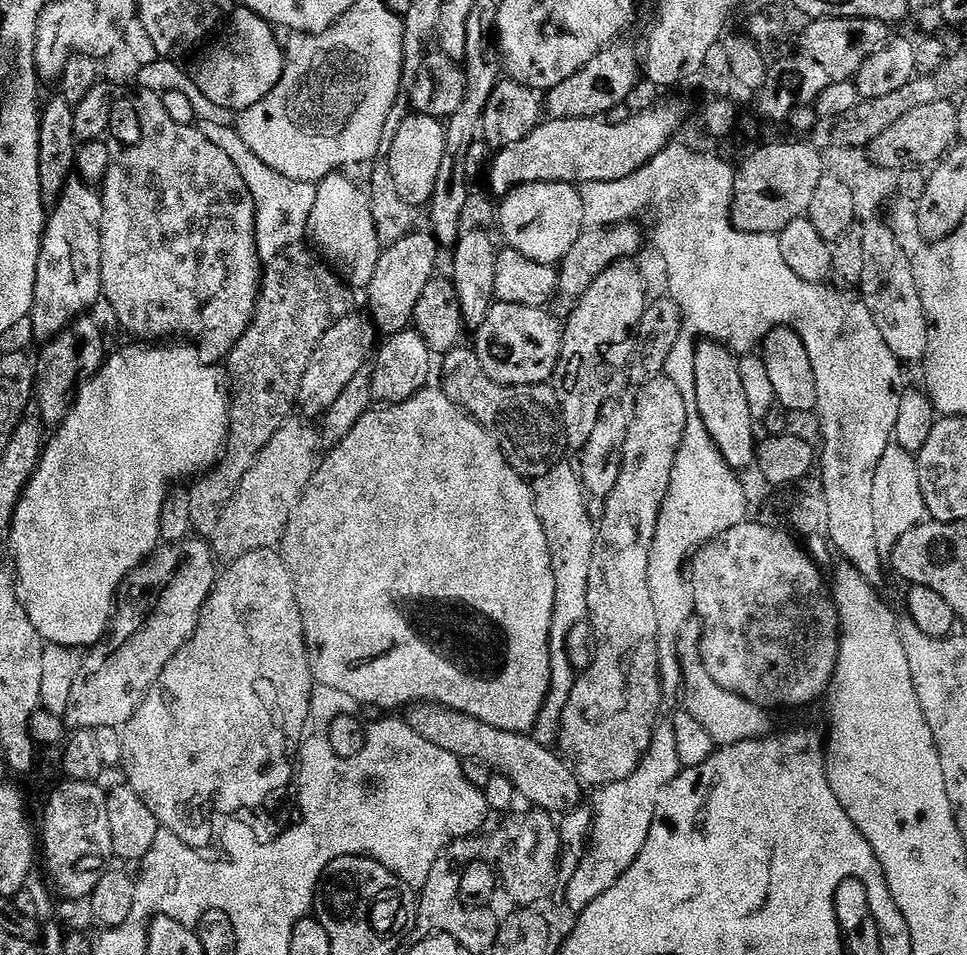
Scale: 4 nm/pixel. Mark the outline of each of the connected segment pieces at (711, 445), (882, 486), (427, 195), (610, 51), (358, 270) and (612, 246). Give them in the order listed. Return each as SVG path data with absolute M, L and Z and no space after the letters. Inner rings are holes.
M692 412L692 420L686 420L681 446L670 470L669 489L660 492L660 498L644 502L658 502L652 536L656 532L672 532L672 548L684 548L688 552L736 526L740 512L750 508L737 469L724 461L698 412Z
M892 444L886 453L882 454L882 458L872 460L872 464L856 464L856 472L864 472L865 478L872 481L871 494L868 497L868 522L874 527L873 537L885 551L891 552L901 537L923 523L926 518L917 459L910 452Z
M412 114L408 121L401 126L396 132L396 137L391 140L386 148L386 156L388 152L388 159L386 165L389 174L394 180L394 190L398 192L398 197L402 202L406 203L415 210L420 210L424 204L427 205L434 194L434 186L438 182L438 170L442 166L444 157L446 155L446 139L444 140L445 126L439 119L430 118L424 115Z
M613 42L599 52L578 74L566 78L546 93L546 112L551 119L574 119L576 117L607 117L607 112L620 108L632 96L636 83L642 80L642 64L630 53L624 52L620 42ZM548 99L548 100L547 100ZM549 112L549 113L548 113Z
M333 174L315 185L316 197L310 212L308 231L316 243L323 263L327 264L349 289L367 289L380 261L382 245L369 208L369 201L347 180L347 175Z
M622 222L616 226L595 229L585 229L578 235L576 242L560 265L557 267L557 286L554 297L554 304L558 311L563 314L569 313L571 309L578 305L578 301L604 273L610 265L618 260L633 259L637 257L644 246L644 234L642 238L641 230L630 222Z

